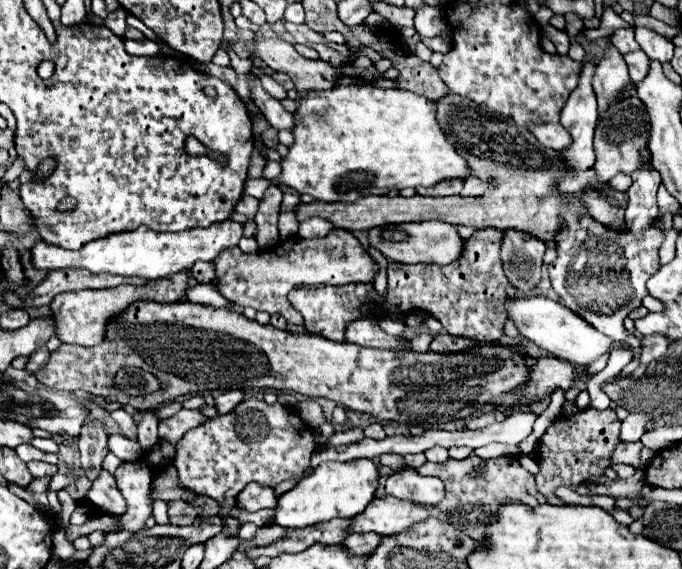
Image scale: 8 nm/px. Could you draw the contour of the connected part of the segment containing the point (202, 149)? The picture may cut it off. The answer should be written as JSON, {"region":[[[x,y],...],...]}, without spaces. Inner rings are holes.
{"region":[[[188,136],[188,138],[186,138],[184,150],[186,150],[186,154],[190,154],[190,156],[202,156],[202,154],[206,154],[206,146],[204,146],[198,138],[194,138],[194,136]]]}

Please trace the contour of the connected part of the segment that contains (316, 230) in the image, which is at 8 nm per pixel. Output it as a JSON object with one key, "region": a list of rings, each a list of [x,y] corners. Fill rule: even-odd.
{"region":[[[312,218],[312,220],[300,222],[298,234],[300,234],[300,238],[322,238],[322,236],[326,236],[332,228],[334,228],[334,226],[330,226],[328,220]]]}

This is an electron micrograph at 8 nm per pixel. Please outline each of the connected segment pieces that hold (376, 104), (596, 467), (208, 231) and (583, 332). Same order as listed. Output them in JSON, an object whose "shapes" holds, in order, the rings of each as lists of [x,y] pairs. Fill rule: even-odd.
{"shapes":[[[[338,86],[328,92],[308,92],[306,100],[294,114],[294,144],[288,156],[282,158],[282,174],[276,180],[246,180],[244,194],[262,198],[264,190],[276,182],[294,188],[298,194],[310,194],[314,200],[322,202],[356,202],[358,198],[372,194],[388,194],[390,190],[434,186],[444,180],[466,180],[470,176],[468,162],[454,150],[448,142],[444,130],[436,118],[436,102],[408,90],[386,90],[380,86]],[[330,100],[330,114],[316,118],[310,114],[325,115]]],[[[588,408],[586,412],[580,412],[576,416],[554,420],[554,424],[542,436],[536,452],[536,464],[540,468],[540,472],[536,474],[536,486],[544,494],[548,504],[566,504],[556,496],[556,488],[568,486],[570,490],[576,490],[588,478],[604,476],[604,470],[610,466],[610,454],[622,442],[620,424],[622,422],[612,408],[602,412]]],[[[224,220],[214,222],[208,228],[190,228],[182,232],[152,232],[148,228],[136,228],[126,232],[108,234],[100,240],[88,242],[80,250],[66,250],[60,246],[52,246],[44,240],[38,240],[32,250],[30,258],[34,268],[38,270],[66,270],[66,268],[86,268],[92,274],[114,274],[114,276],[138,276],[146,280],[166,278],[176,274],[184,268],[192,268],[196,260],[216,260],[224,250],[236,246],[242,238],[242,224]]],[[[532,296],[532,298],[510,298],[508,304],[508,316],[516,322],[520,334],[528,340],[532,340],[536,346],[544,348],[550,356],[560,358],[564,362],[576,364],[576,366],[588,366],[594,360],[598,360],[602,354],[610,352],[614,346],[614,340],[596,332],[586,320],[576,316],[574,312],[568,312],[564,304],[554,302],[544,296]]]]}

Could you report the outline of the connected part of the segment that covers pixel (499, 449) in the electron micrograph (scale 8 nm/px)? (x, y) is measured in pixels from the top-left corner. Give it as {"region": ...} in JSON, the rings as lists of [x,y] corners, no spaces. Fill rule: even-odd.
{"region":[[[490,444],[490,446],[474,450],[474,454],[480,456],[482,460],[496,458],[496,456],[520,456],[520,448],[518,446],[508,446],[508,444]]]}

